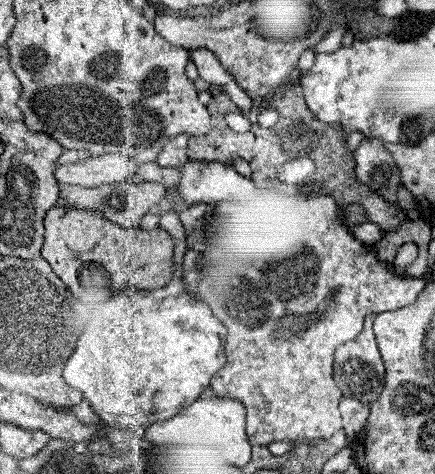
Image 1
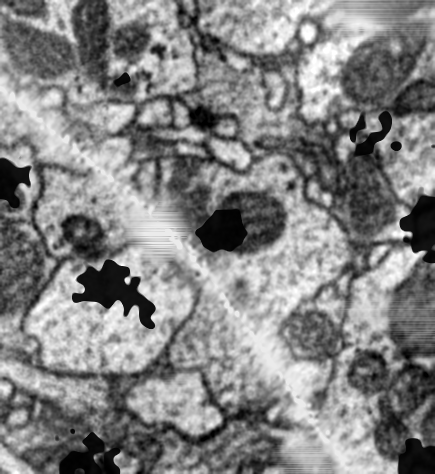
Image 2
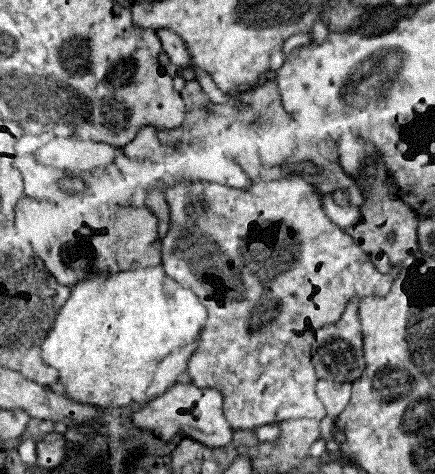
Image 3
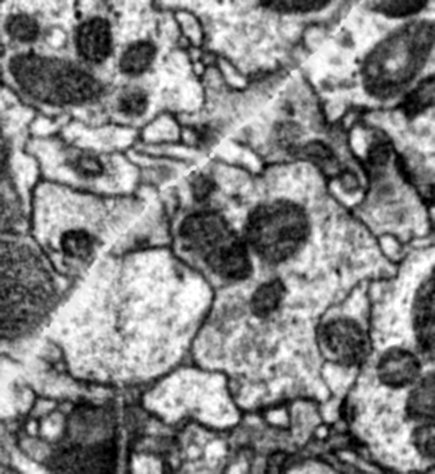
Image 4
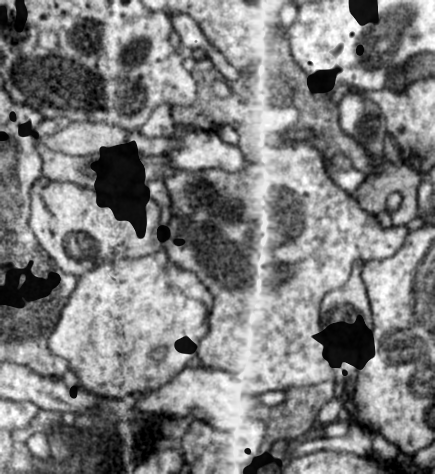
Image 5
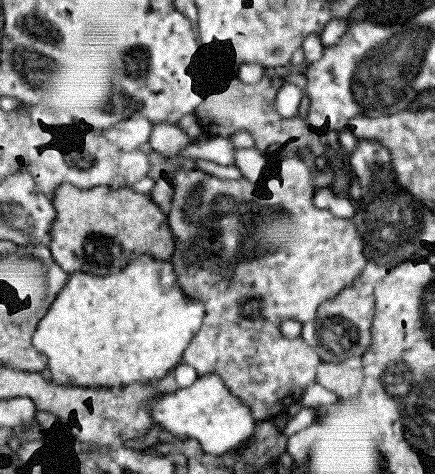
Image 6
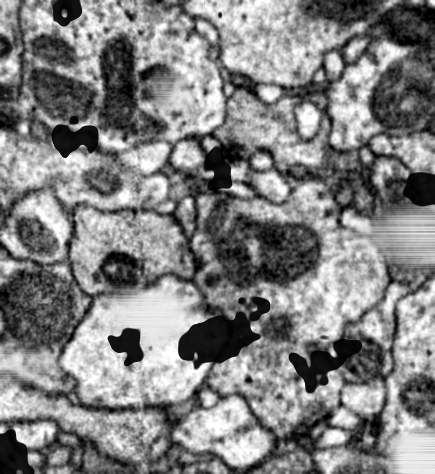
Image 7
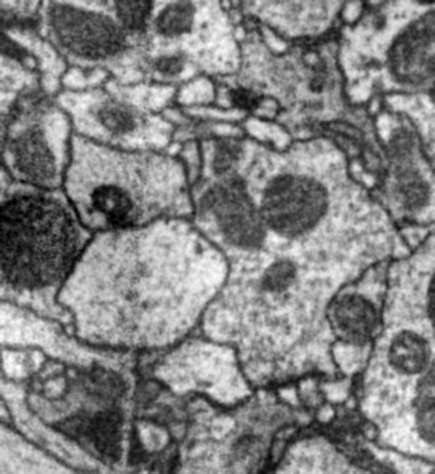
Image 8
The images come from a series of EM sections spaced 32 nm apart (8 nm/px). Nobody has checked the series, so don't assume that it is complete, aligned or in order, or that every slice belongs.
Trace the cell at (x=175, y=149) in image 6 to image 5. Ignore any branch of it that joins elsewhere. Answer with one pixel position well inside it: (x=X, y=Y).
(x=160, y=125)

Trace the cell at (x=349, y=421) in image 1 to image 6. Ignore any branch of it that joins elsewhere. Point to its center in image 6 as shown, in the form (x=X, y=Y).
(x=346, y=380)

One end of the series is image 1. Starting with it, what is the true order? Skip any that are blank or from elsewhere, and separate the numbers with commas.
1, 5, 3, 4, 8, 2, 7, 6

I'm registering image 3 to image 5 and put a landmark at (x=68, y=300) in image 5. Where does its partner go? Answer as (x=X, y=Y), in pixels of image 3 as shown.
(x=63, y=309)

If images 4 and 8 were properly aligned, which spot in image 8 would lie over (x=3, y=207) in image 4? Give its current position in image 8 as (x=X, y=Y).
(x=33, y=157)

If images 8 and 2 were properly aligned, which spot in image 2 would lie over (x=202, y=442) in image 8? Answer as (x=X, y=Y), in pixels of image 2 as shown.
(x=170, y=470)

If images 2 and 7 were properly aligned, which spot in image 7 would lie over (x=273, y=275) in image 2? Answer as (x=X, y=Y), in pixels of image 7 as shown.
(x=317, y=304)

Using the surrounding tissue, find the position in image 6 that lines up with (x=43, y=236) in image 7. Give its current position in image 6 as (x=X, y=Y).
(x=21, y=212)

